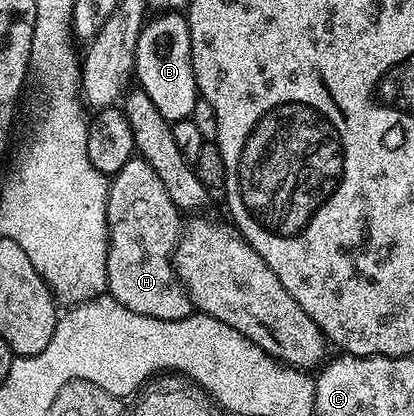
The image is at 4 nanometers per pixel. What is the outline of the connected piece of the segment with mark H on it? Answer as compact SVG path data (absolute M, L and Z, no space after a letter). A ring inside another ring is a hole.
M140 157L132 158L110 180L106 224L110 234L106 290L124 309L144 317L176 321L192 313L190 295L176 281L174 254L184 234L184 219L168 197L156 169Z

